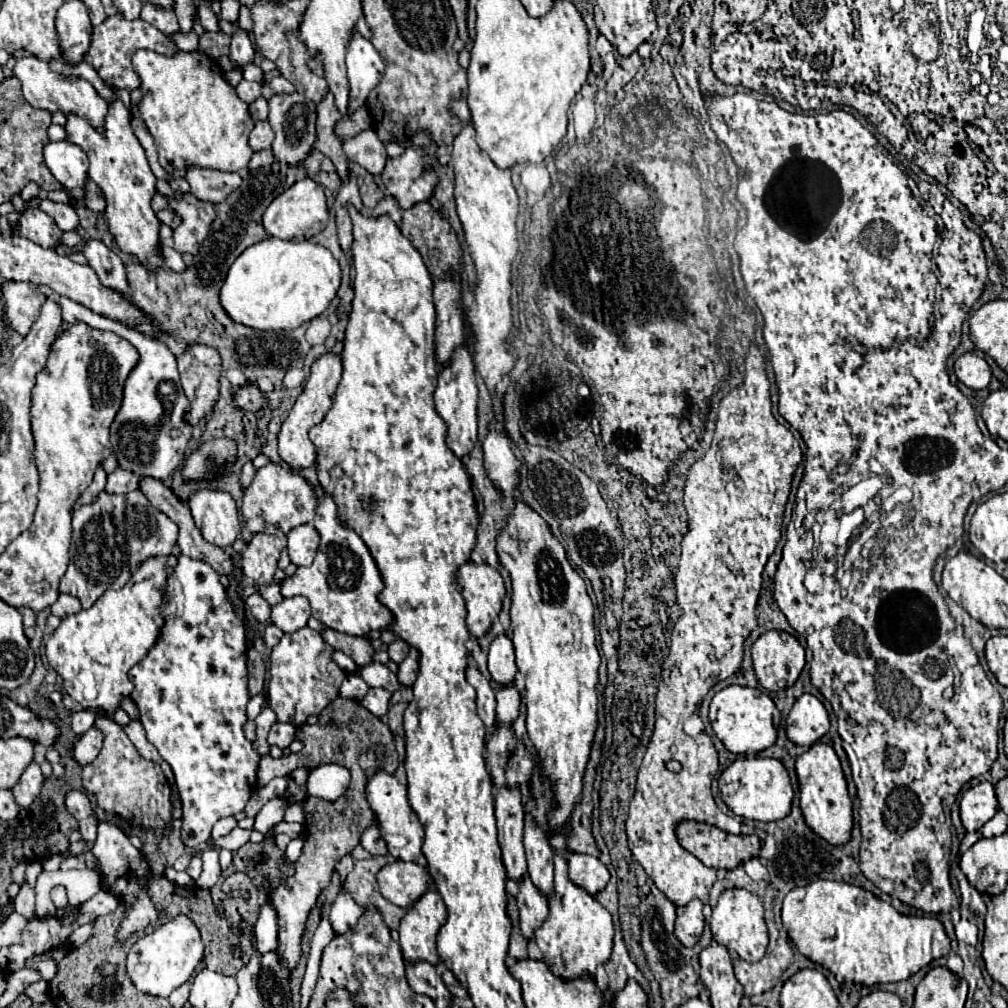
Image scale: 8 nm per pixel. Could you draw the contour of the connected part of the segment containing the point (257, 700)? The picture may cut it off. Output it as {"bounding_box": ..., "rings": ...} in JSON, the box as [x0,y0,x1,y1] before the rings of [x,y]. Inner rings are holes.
{"bounding_box":[246,694,266,718],"rings":[[[258,694],[258,696],[252,696],[252,698],[250,698],[250,702],[248,702],[248,710],[246,710],[248,718],[256,718],[256,716],[260,714],[260,710],[262,710],[264,702],[266,702],[266,698],[264,698],[262,694]]]}

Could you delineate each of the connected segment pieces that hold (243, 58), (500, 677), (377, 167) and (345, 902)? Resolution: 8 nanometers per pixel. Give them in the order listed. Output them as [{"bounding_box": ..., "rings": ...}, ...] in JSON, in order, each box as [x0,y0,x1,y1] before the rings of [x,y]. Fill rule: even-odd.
[{"bounding_box":[230,22,254,66],"rings":[[[234,22],[234,26],[236,26],[236,32],[234,32],[232,44],[230,44],[230,60],[232,60],[232,64],[244,66],[254,60],[254,48],[252,48],[248,34],[238,26],[238,22]]]},{"bounding_box":[488,636,516,686],"rings":[[[498,636],[488,652],[488,670],[496,684],[510,686],[514,682],[516,674],[516,662],[514,662],[514,646],[508,636]]]},{"bounding_box":[344,130,388,174],"rings":[[[364,130],[364,132],[356,134],[354,138],[346,140],[344,152],[352,162],[360,164],[370,174],[380,174],[384,170],[386,160],[388,160],[384,142],[372,130]]]},{"bounding_box":[330,880,362,934],"rings":[[[342,880],[342,890],[330,912],[330,922],[332,922],[334,932],[344,934],[346,930],[350,930],[350,926],[354,926],[354,922],[358,922],[360,914],[362,914],[362,908],[356,904],[352,894],[344,888],[344,880]]]}]

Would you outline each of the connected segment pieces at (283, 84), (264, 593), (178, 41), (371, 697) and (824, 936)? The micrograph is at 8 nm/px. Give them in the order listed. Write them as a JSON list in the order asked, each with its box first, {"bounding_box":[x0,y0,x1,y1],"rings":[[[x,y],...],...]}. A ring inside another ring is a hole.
[{"bounding_box":[268,76,294,94],"rings":[[[276,76],[268,86],[270,86],[276,94],[290,94],[290,92],[294,92],[294,86],[292,86],[284,76]]]},{"bounding_box":[260,583,284,606],"rings":[[[277,583],[261,586],[260,594],[271,606],[280,603],[284,599],[281,595],[280,585]]]},{"bounding_box":[168,32,198,50],"rings":[[[174,32],[168,36],[180,50],[196,50],[198,48],[198,34],[196,32]]]},{"bounding_box":[362,688,390,718],"rings":[[[370,688],[368,694],[362,700],[362,706],[376,718],[382,718],[388,712],[388,700],[390,692],[384,688]]]},{"bounding_box":[782,880,950,986],"rings":[[[818,880],[798,890],[790,890],[782,904],[782,924],[800,954],[832,972],[838,982],[852,982],[858,986],[906,980],[933,960],[946,956],[950,950],[950,938],[936,918],[904,916],[872,892],[834,880]]]}]

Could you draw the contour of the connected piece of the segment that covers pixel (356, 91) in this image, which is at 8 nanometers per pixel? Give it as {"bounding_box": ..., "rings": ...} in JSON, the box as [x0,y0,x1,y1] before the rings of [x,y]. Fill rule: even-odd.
{"bounding_box":[346,30,384,110],"rings":[[[358,30],[352,32],[346,52],[346,68],[350,82],[350,110],[356,110],[366,102],[368,92],[380,82],[384,74],[384,62]]]}

